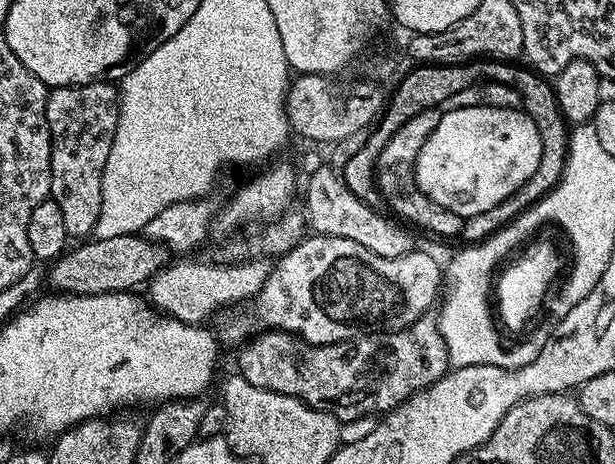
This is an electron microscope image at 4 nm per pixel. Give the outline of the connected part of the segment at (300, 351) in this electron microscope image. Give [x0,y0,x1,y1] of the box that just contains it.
[237,316,451,423]

